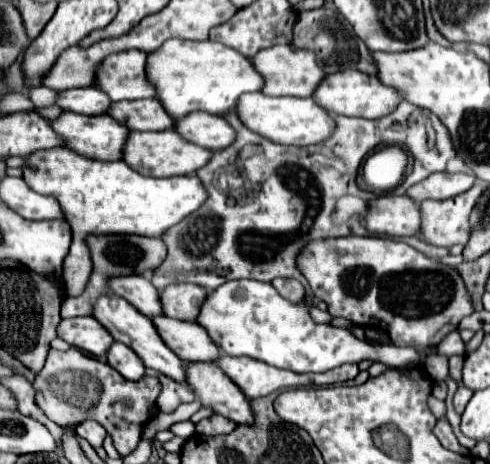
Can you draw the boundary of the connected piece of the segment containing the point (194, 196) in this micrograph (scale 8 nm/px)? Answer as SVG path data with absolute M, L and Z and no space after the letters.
M56 148L56 150L38 150L36 154L30 154L26 160L26 166L22 168L22 178L28 180L28 186L40 194L52 194L58 198L68 224L72 226L72 246L64 260L64 284L68 296L80 296L84 292L84 282L88 282L88 274L92 272L92 266L88 262L88 246L84 246L84 234L140 234L140 236L162 236L168 228L196 212L206 200L208 190L200 182L198 176L172 176L172 178L152 178L144 176L136 170L132 170L126 162L102 162L86 158L70 148Z

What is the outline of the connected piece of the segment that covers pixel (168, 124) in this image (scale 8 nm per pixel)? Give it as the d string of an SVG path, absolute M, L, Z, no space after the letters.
M154 98L114 102L110 116L124 122L130 130L172 130L176 126L176 120Z

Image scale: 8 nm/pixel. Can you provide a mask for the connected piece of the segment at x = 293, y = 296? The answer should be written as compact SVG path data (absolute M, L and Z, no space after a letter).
M276 278L272 280L272 286L284 296L288 298L290 302L300 302L304 298L304 288L298 280L292 280L292 278Z

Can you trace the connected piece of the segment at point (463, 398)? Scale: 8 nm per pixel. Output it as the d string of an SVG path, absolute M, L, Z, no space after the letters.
M460 386L456 390L456 394L454 394L454 410L456 410L456 414L464 412L464 408L466 408L470 398L472 398L472 390L468 390L466 386Z

